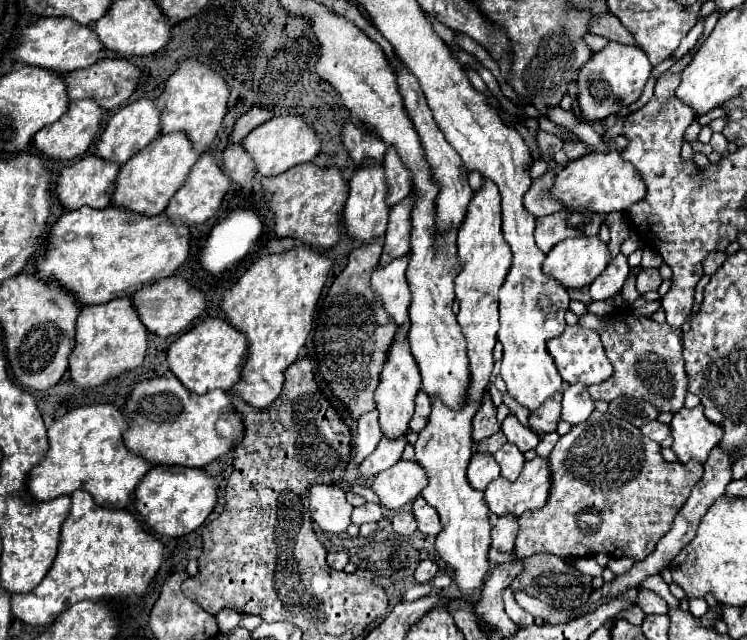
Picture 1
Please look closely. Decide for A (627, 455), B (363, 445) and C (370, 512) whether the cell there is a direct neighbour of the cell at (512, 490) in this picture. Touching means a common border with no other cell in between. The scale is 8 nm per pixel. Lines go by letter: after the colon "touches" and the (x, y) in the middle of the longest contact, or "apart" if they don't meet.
A: touches (548, 493)
B: apart
C: apart

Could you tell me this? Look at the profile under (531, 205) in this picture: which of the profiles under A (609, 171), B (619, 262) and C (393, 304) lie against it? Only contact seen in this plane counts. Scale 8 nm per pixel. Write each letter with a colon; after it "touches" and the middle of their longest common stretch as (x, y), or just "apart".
A: touches (550, 193)
B: apart
C: apart

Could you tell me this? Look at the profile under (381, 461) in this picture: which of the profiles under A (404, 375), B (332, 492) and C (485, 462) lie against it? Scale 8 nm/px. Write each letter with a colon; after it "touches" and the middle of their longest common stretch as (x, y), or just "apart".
A: touches (394, 438)
B: apart
C: apart

